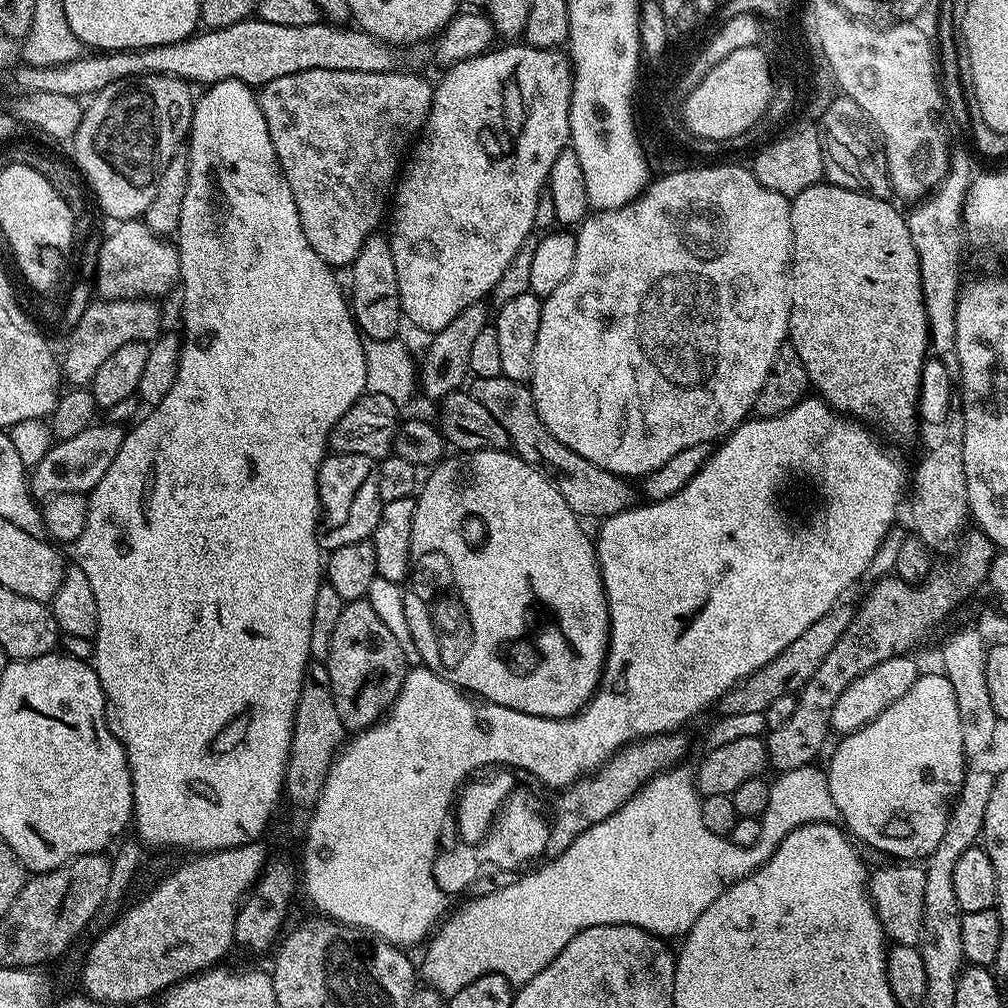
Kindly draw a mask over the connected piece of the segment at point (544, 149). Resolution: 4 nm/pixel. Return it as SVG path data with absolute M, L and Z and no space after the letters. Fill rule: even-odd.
M512 42L509 48L493 47L487 52L483 52L481 56L475 56L469 60L463 60L457 64L451 65L447 69L448 72L440 81L435 81L432 90L432 109L428 115L428 120L424 123L422 135L419 137L418 143L415 145L414 151L411 153L412 165L408 168L408 176L401 175L398 183L394 188L394 199L390 204L390 220L392 216L392 232L390 231L390 243L392 253L394 254L394 270L398 270L398 294L400 295L400 311L403 319L408 320L416 328L421 328L427 334L435 334L438 330L442 330L442 326L450 326L450 322L454 322L454 318L458 318L458 314L462 314L462 310L466 310L466 306L481 303L485 299L484 295L491 293L495 289L498 278L502 278L506 266L510 266L510 262L514 258L514 254L518 254L518 250L522 246L522 242L526 242L533 235L536 223L534 222L534 210L538 210L538 198L541 192L545 191L548 183L548 175L550 174L550 166L554 166L554 158L558 158L558 154L562 154L564 148L570 144L570 98L572 97L572 62L571 59L563 51L554 48L529 48L523 42Z

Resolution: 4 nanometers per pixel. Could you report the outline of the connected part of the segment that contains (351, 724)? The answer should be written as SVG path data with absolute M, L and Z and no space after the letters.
M366 598L345 603L338 623L334 625L334 638L330 638L326 663L330 674L330 690L334 690L334 706L338 706L338 718L342 718L348 730L363 730L377 723L396 701L410 671L406 654L402 654L402 646L398 646L394 634L390 634L390 629L382 623L382 618L378 618L374 606L370 606Z

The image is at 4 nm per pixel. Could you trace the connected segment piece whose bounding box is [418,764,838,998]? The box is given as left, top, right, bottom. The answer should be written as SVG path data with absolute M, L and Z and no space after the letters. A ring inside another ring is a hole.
M811 764L796 771L781 773L775 777L776 780L773 779L773 782L769 785L770 797L769 801L766 802L766 810L759 817L762 829L761 833L758 834L758 841L755 842L755 846L752 848L734 846L731 838L710 834L710 830L706 830L706 825L702 823L702 806L700 805L702 796L697 791L696 773L692 768L684 767L670 768L666 772L660 772L653 780L645 782L621 808L614 810L614 814L610 814L610 818L606 818L602 822L590 826L590 830L578 834L578 838L574 838L574 842L570 842L570 846L561 856L551 857L547 861L549 864L542 865L537 872L532 872L529 876L524 876L521 880L516 880L513 884L508 884L505 888L498 889L497 892L488 892L485 896L478 897L477 900L468 900L452 917L449 915L435 929L434 935L427 941L426 947L423 949L423 951L425 950L424 961L419 961L418 964L418 972L422 977L423 983L445 998L458 994L458 990L470 986L470 982L474 982L486 974L502 974L502 978L506 978L509 984L513 986L525 984L530 982L530 978L534 978L534 974L546 970L546 966L550 966L550 962L554 962L554 958L558 958L558 954L562 954L562 950L566 950L566 942L570 942L570 938L582 934L582 930L590 930L590 926L629 924L630 926L638 926L647 932L652 932L661 938L669 938L668 936L683 937L692 929L694 922L698 922L698 914L702 914L702 910L706 910L706 906L710 906L710 902L717 900L724 893L724 889L729 888L731 884L736 883L737 880L743 880L745 876L751 876L757 868L762 867L773 856L788 834L803 825L827 824L835 821L838 816L834 806L834 798L830 798L827 775Z

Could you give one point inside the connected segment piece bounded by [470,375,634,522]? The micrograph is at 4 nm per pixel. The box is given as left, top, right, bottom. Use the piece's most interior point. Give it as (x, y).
(590, 491)

